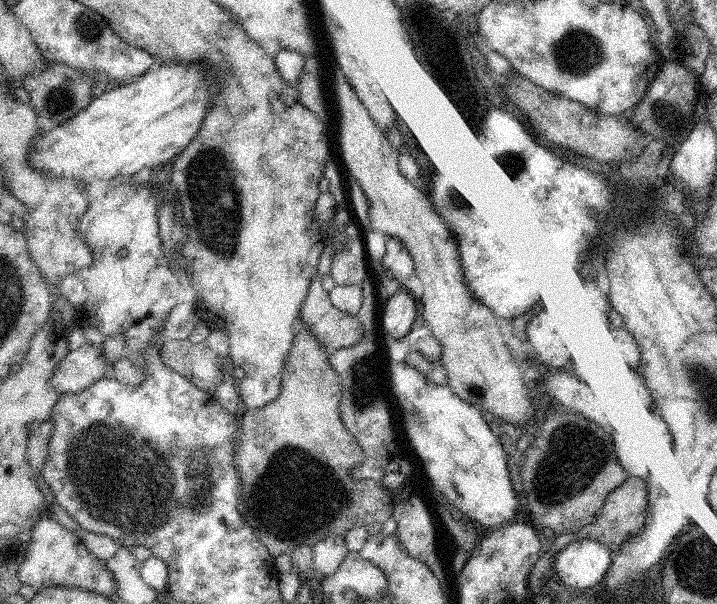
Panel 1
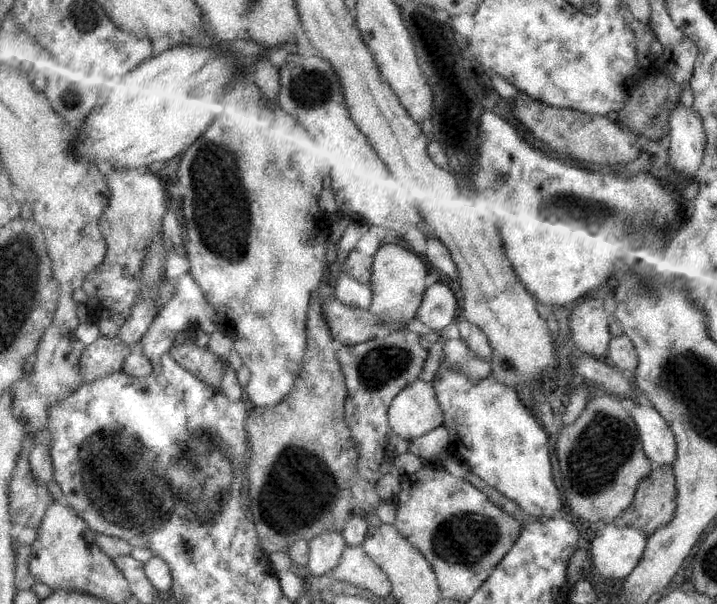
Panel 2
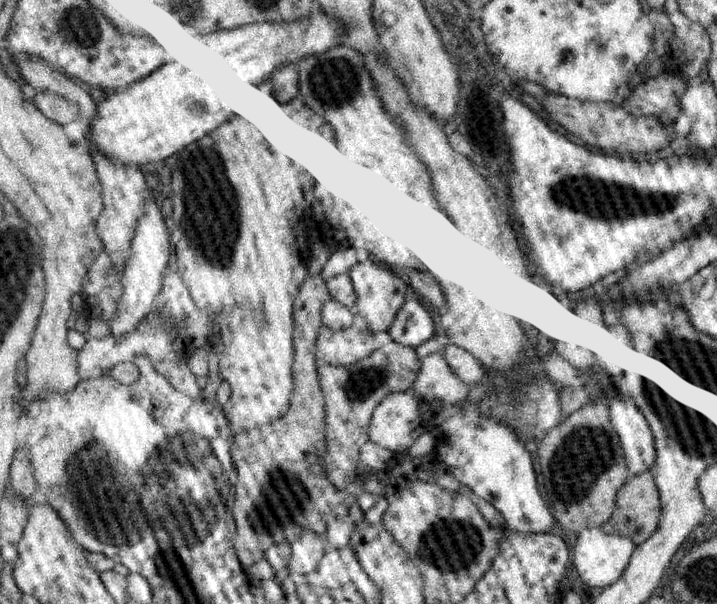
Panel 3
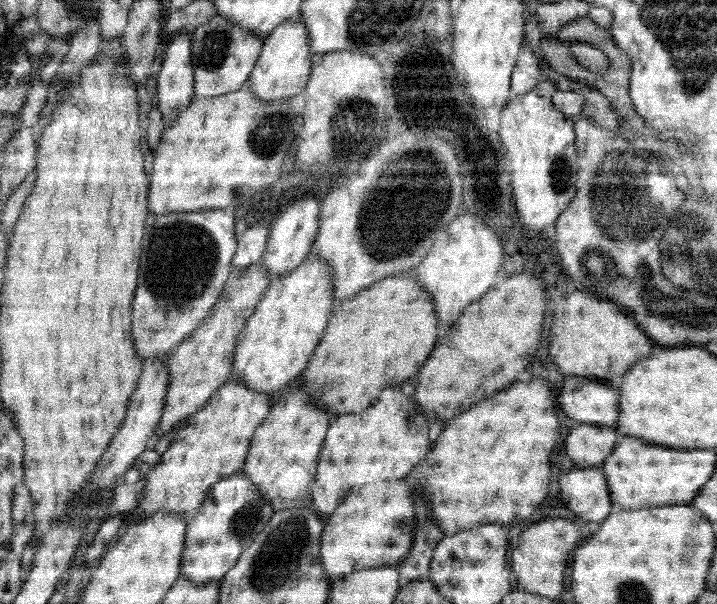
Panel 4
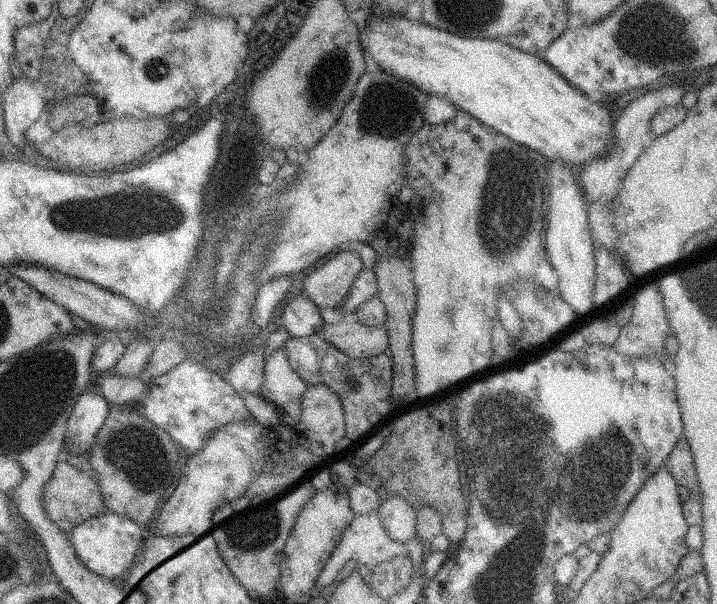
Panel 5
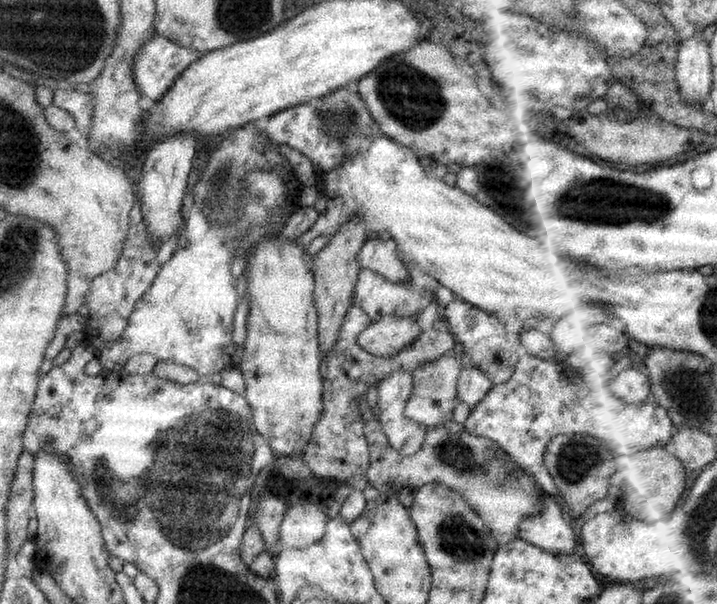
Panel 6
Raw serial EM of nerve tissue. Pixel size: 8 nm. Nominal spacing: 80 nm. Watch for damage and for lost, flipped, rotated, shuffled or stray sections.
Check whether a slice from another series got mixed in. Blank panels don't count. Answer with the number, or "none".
4

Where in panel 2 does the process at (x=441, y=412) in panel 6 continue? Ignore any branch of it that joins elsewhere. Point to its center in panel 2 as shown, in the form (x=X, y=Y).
(x=458, y=355)

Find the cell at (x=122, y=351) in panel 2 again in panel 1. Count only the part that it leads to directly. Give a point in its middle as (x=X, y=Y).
(x=84, y=367)

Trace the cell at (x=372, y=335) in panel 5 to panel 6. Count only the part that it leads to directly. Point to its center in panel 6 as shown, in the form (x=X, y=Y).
(x=390, y=335)

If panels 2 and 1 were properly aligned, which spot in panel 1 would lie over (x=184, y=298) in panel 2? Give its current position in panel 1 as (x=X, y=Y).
(x=177, y=300)

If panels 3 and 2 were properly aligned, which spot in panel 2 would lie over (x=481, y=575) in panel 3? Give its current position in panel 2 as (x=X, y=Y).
(x=494, y=568)

